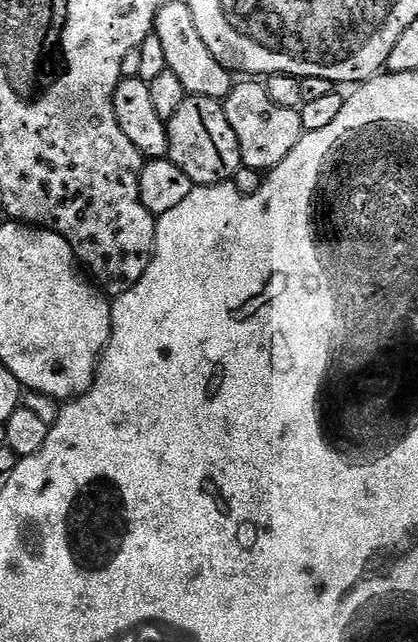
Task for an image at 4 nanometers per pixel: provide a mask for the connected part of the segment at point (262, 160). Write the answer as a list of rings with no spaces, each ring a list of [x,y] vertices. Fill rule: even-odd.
[[[252,78],[245,80],[248,80],[245,84],[233,83],[230,94],[222,101],[224,113],[234,130],[234,138],[238,138],[241,165],[264,174],[283,165],[286,154],[300,144],[305,131],[299,111],[277,106],[263,83]]]

